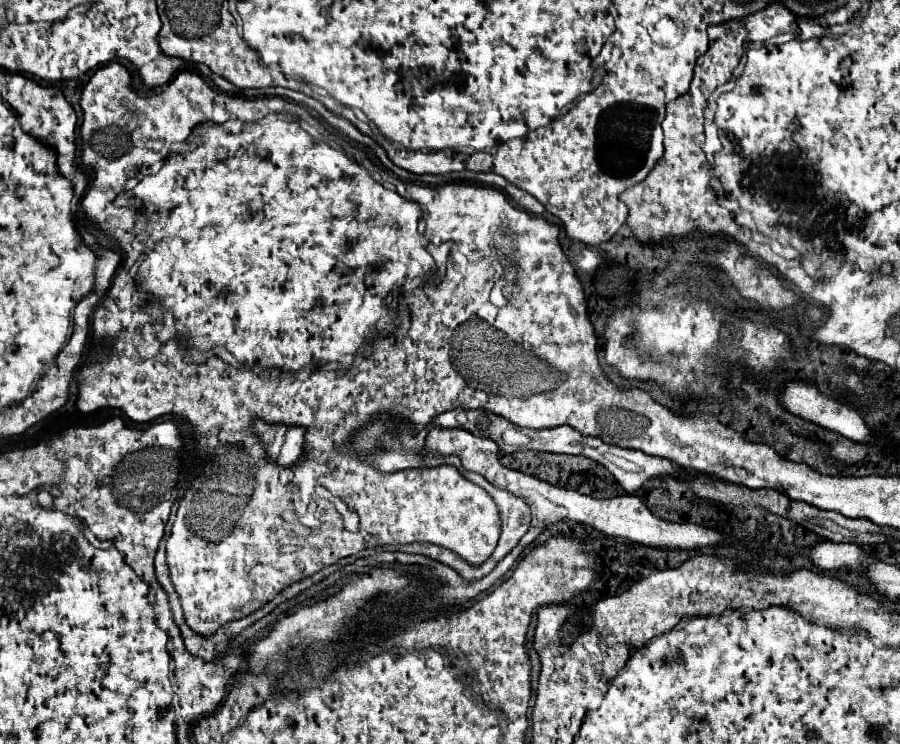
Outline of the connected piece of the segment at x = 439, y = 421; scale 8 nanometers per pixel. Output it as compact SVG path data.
M448 410L448 412L442 412L442 414L434 416L430 424L440 426L440 428L458 428L458 422L456 422L456 410Z

